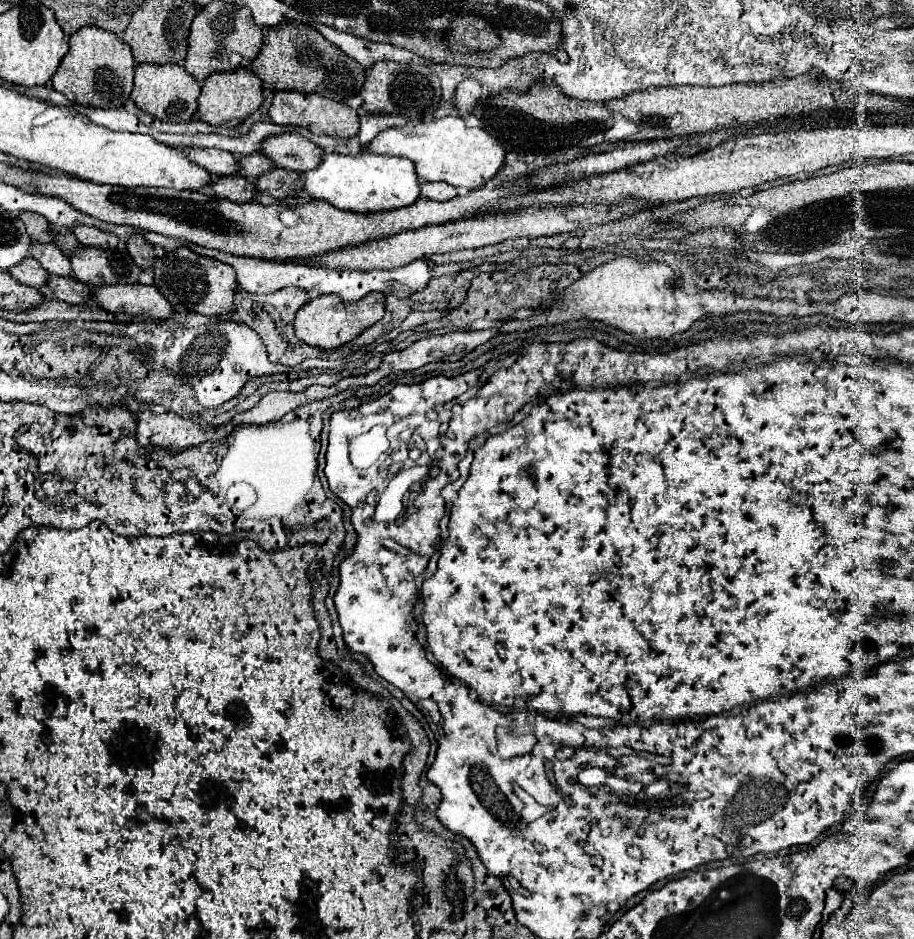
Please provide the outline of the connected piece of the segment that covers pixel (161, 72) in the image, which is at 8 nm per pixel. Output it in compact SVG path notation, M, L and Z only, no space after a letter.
M138 64L136 68L132 100L142 112L162 122L190 122L196 114L198 96L200 84L194 78L190 78L190 74L186 74L186 70L180 64Z

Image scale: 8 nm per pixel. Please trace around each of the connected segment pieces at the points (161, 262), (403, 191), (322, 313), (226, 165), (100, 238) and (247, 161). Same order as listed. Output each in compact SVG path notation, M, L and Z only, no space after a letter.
M178 248L176 254L166 254L154 262L154 286L166 294L166 298L184 310L192 310L204 316L218 316L234 312L234 294L238 290L236 272L232 266L212 258L194 254L188 248Z
M362 152L358 156L324 154L322 164L302 174L302 178L306 182L306 192L312 198L330 202L338 210L358 214L398 210L404 206L412 206L420 198L420 184L414 162L400 156L382 156L372 152Z
M370 292L366 298L354 304L344 304L340 302L340 298L334 298L330 294L330 296L320 296L320 298L306 302L294 318L294 330L302 342L322 348L322 350L334 350L358 338L366 328L382 320L382 316L384 316L384 294L380 292Z
M186 148L188 158L194 158L200 166L206 166L214 176L234 176L240 172L238 160L224 150L216 148Z
M76 226L74 234L82 246L96 246L104 250L114 250L118 244L118 238L100 230L100 228L88 228L88 226Z
M252 154L252 156L244 156L240 158L242 162L242 176L248 180L248 182L256 182L262 174L266 174L268 170L274 168L272 160L268 160L268 156L264 154Z

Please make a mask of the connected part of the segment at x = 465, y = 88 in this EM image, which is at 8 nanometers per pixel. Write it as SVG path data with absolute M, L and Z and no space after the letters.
M464 80L458 88L456 88L456 94L454 94L454 104L456 104L456 110L460 116L466 116L472 112L472 108L476 106L478 98L480 98L480 92L482 88L478 86L478 82L474 80Z

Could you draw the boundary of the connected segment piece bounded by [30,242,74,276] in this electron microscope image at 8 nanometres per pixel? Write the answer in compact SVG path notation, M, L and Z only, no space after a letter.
M36 244L30 248L30 256L36 258L50 274L56 276L72 276L70 260L54 246L54 244Z

